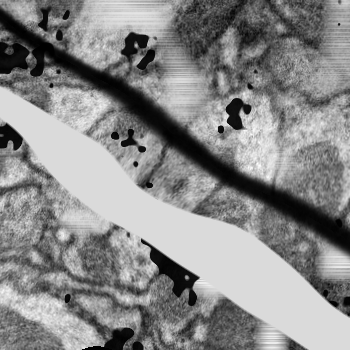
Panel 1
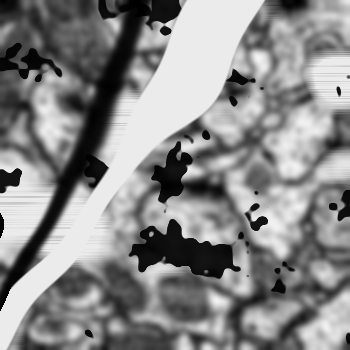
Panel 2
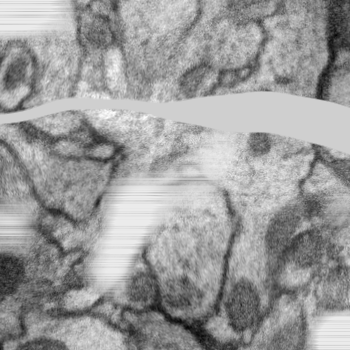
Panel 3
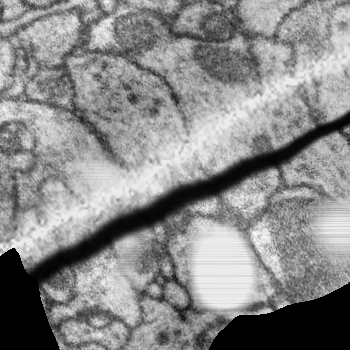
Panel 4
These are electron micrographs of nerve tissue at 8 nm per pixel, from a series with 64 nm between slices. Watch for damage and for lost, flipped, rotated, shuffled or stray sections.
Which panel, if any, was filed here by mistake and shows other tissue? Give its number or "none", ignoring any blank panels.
none

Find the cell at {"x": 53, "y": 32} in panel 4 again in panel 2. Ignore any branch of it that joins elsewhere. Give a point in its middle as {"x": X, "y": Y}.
{"x": 264, "y": 321}

